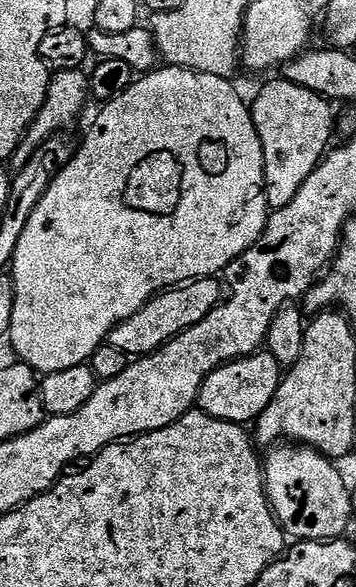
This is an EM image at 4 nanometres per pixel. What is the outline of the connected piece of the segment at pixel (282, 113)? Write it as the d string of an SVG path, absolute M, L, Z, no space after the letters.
M276 78L256 94L249 107L265 158L263 193L267 196L268 209L284 208L297 198L297 190L301 190L305 178L313 174L332 147L331 135L335 132L335 124L337 128L332 101L313 90L305 90L305 86Z

